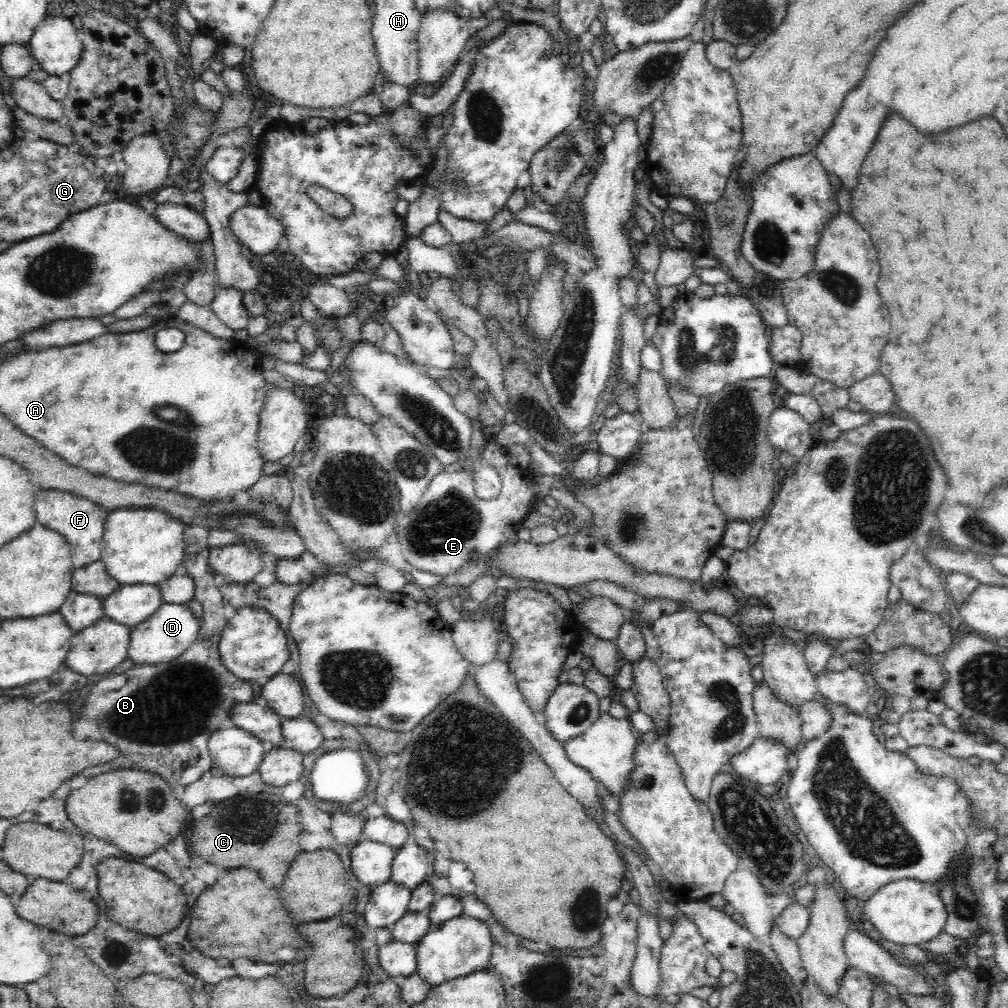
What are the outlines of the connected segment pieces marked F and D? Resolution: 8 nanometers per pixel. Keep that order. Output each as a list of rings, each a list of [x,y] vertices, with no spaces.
[[[38,490],[35,500],[35,510],[38,524],[61,534],[72,546],[72,562],[74,568],[84,568],[100,560],[102,550],[103,530],[109,512],[90,499],[78,497],[61,490]]]
[[[164,604],[148,620],[131,629],[127,658],[134,664],[171,663],[198,638],[200,621],[186,604]]]

